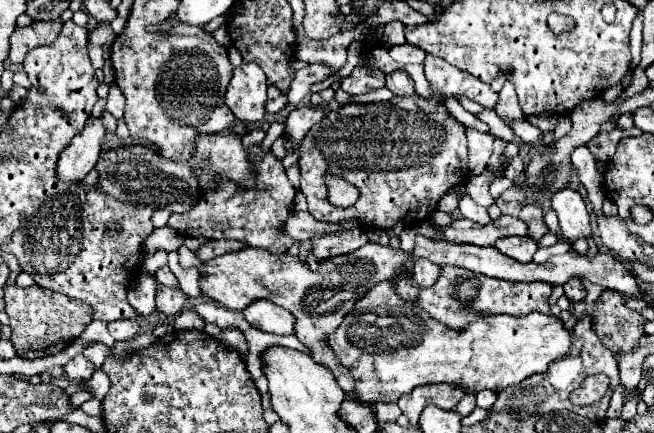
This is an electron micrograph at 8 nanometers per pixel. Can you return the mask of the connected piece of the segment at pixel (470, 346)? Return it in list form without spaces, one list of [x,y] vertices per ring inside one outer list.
[[[382,281],[372,287],[344,317],[340,327],[330,335],[330,347],[340,365],[346,367],[356,381],[356,401],[372,405],[376,401],[398,401],[400,395],[410,393],[414,387],[430,383],[456,383],[462,385],[468,393],[482,389],[492,389],[498,393],[500,389],[516,385],[530,375],[546,373],[550,363],[566,357],[572,347],[572,331],[564,327],[560,317],[540,311],[532,311],[526,317],[478,317],[466,329],[454,331],[432,321],[432,317],[428,317],[422,309],[416,309],[414,303],[400,299],[396,295],[396,287],[390,281]]]

